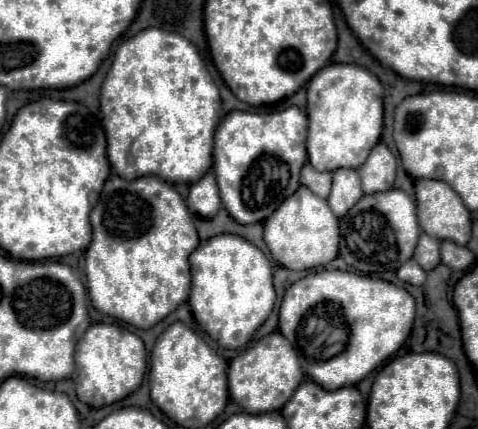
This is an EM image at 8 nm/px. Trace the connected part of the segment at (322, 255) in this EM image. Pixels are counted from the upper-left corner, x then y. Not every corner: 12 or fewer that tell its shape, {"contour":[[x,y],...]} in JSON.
{"contour":[[300,187],[266,221],[272,257],[292,271],[338,255],[326,199]]}

